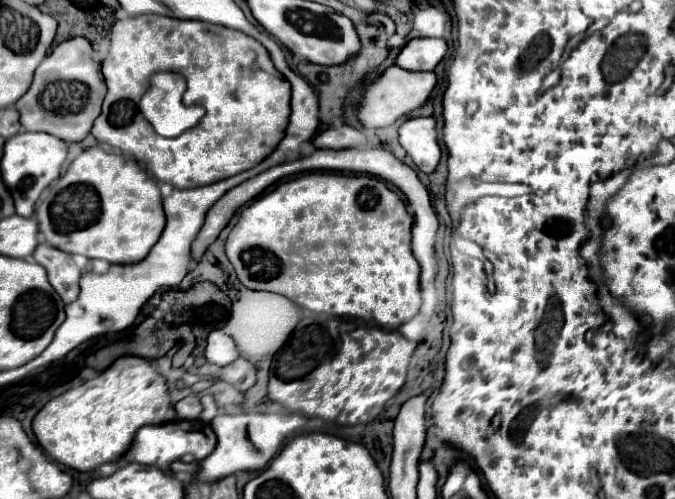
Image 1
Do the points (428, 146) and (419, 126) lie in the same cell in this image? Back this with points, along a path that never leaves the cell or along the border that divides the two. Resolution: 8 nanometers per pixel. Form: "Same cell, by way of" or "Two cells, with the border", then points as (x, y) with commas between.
Same cell, by way of (421, 136)

